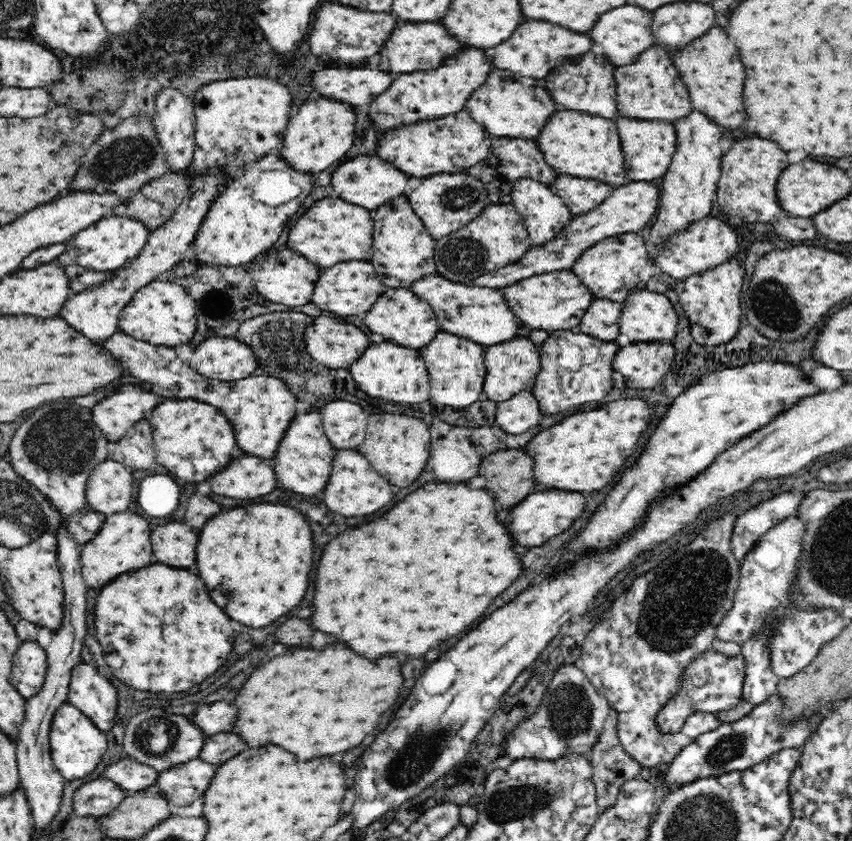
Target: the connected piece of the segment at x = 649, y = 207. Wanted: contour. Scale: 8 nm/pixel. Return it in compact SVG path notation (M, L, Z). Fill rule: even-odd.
M640 181L614 188L612 194L603 200L596 208L582 214L574 215L552 239L542 244L530 244L524 256L506 268L498 268L472 280L471 284L498 289L502 284L512 284L512 280L522 280L524 276L570 270L572 264L583 255L584 250L594 246L600 240L624 233L643 233L652 225L659 208L660 185L655 181Z

